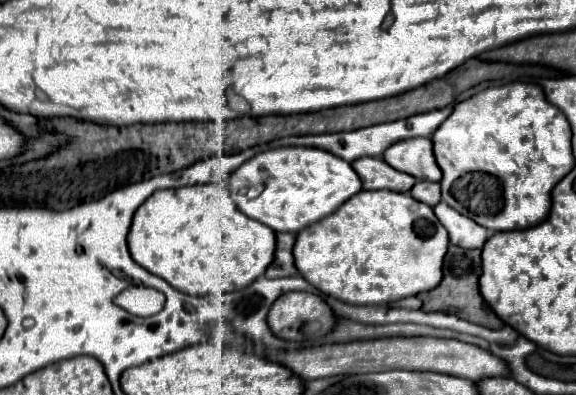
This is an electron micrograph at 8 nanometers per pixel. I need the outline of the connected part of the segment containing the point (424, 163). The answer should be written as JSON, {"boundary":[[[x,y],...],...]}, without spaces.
{"boundary":[[[413,137],[391,145],[383,159],[399,171],[413,175],[417,181],[441,181],[441,169],[433,155],[433,143],[427,137]]]}

